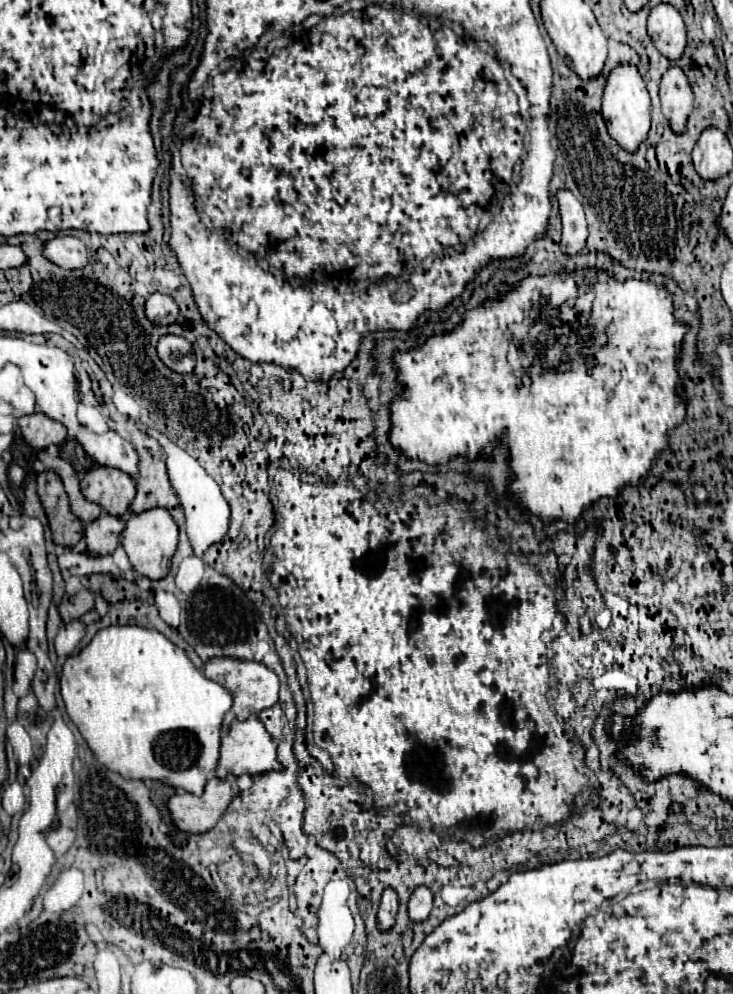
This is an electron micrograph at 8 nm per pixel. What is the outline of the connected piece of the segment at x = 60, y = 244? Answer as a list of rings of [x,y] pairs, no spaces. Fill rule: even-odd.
[[[57,236],[49,240],[43,246],[43,254],[53,264],[67,270],[77,270],[81,266],[87,266],[91,260],[87,246],[79,238],[73,238],[73,236]]]

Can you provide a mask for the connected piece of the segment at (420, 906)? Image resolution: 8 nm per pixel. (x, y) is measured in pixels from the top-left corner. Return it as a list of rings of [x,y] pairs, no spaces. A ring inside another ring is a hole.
[[[419,886],[409,900],[409,918],[413,922],[423,922],[433,908],[433,892],[427,886]]]

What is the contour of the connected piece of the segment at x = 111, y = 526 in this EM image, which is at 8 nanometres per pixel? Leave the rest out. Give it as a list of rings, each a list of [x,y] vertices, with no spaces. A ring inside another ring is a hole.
[[[101,514],[85,528],[87,552],[89,554],[111,554],[119,544],[119,534],[123,532],[125,522],[111,514]]]

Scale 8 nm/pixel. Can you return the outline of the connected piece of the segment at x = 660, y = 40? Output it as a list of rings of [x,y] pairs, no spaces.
[[[657,4],[651,8],[647,20],[647,32],[657,46],[657,50],[669,58],[677,60],[685,50],[685,24],[679,10],[673,4]]]

